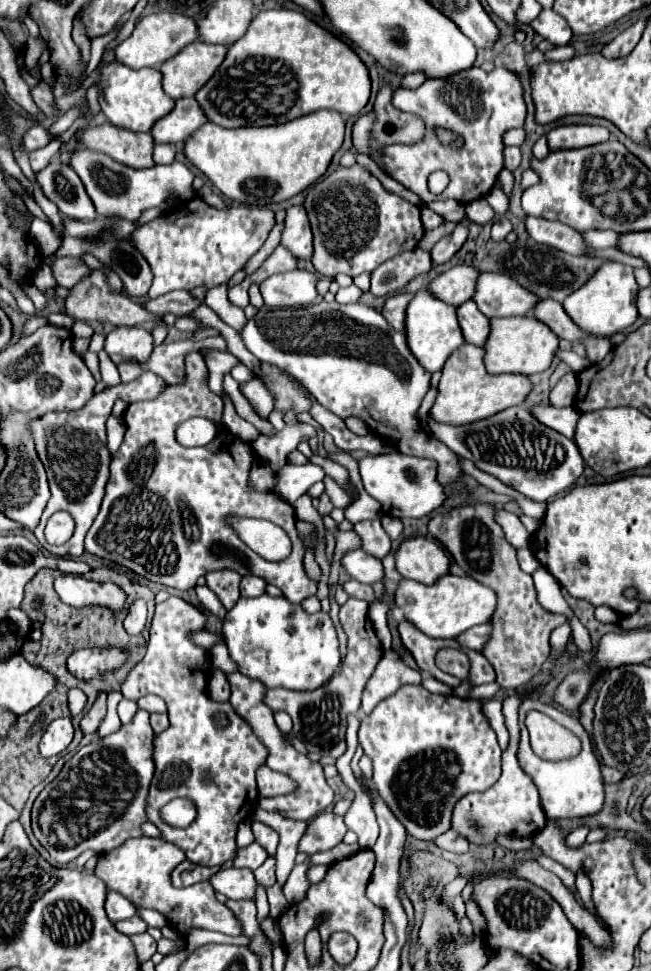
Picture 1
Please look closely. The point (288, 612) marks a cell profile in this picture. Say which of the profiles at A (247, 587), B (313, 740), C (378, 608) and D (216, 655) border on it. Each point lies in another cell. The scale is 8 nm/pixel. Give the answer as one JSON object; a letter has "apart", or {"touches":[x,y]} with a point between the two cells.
{"A":{"touches":[252,597]},"B":{"touches":[300,691]},"C":"apart","D":{"touches":[229,655]}}

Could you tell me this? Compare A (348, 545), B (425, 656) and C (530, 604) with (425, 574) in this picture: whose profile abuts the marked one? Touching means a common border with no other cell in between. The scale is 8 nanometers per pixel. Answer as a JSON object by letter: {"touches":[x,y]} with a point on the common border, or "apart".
{"A":"apart","B":"apart","C":{"touches":[441,546]}}

